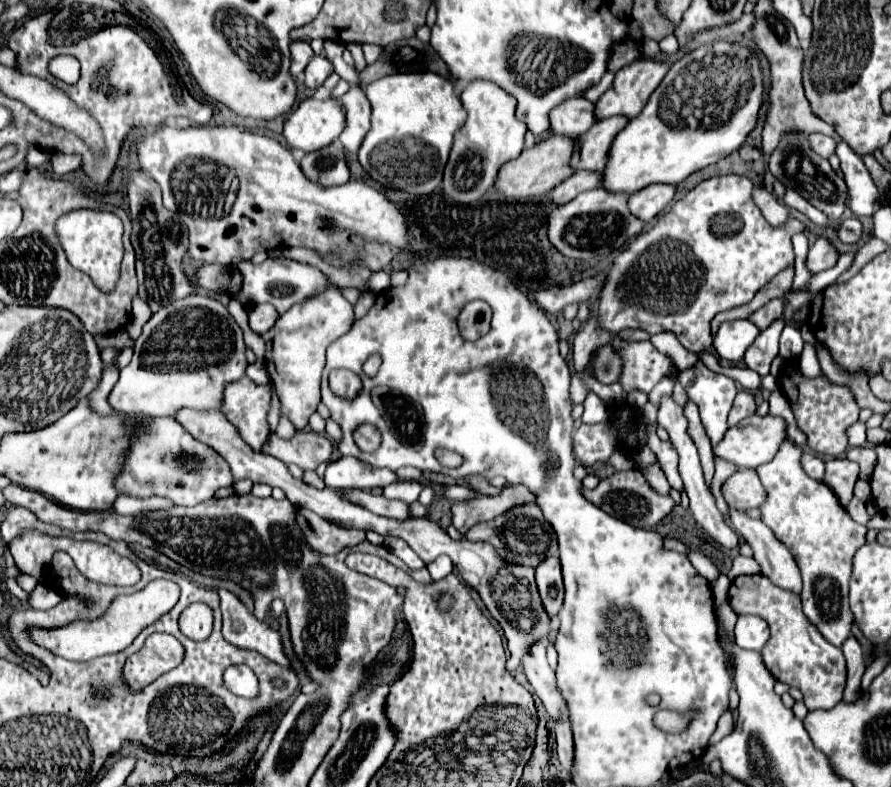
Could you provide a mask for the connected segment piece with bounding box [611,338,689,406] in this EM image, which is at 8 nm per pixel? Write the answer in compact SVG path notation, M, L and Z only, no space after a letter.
M613 338L611 344L617 346L617 350L621 350L621 358L625 362L623 374L619 380L625 388L625 392L639 388L649 394L657 382L661 382L665 376L673 376L675 402L679 406L685 406L689 402L687 392L677 382L679 368L675 366L675 362L669 356L661 354L649 340L647 342L623 342L619 338Z

